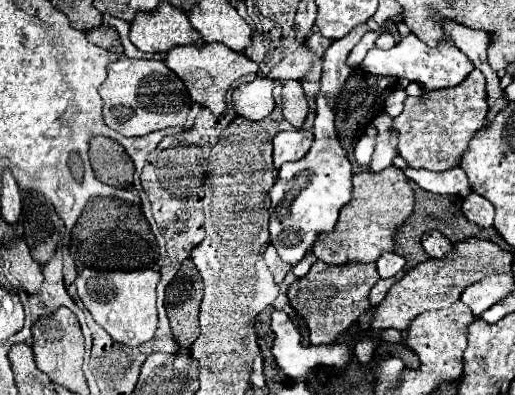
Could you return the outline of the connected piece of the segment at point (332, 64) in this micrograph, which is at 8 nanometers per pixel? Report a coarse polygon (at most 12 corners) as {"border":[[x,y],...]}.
{"border":[[357,24],[323,56],[321,90],[329,106],[351,74],[345,64],[353,46],[371,28]]}

